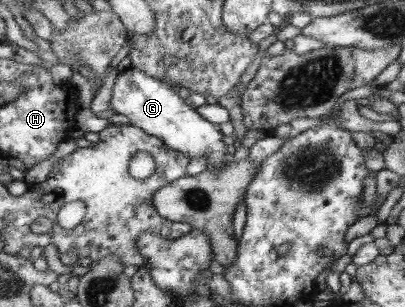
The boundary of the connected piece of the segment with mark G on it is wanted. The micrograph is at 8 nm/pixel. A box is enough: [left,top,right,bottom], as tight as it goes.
[109,67,229,170]

